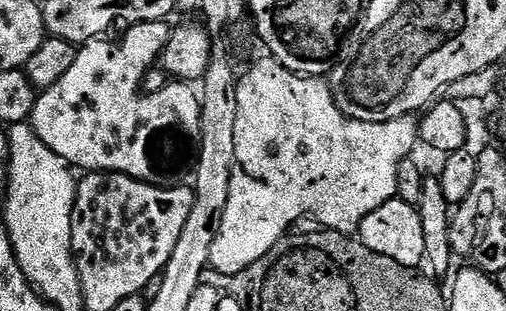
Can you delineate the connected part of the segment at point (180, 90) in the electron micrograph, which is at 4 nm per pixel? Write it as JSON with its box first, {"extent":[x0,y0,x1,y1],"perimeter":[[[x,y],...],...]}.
{"extent":[28,20,202,188],"perimeter":[[[153,20],[152,22],[140,22],[139,24],[131,24],[125,29],[126,33],[113,44],[110,38],[99,38],[90,40],[86,44],[78,48],[76,58],[72,62],[71,68],[64,73],[64,78],[60,78],[60,82],[56,82],[56,86],[45,89],[39,95],[34,113],[30,115],[28,123],[36,130],[36,134],[40,138],[40,142],[44,142],[44,146],[48,146],[48,150],[52,150],[56,154],[60,154],[60,158],[64,158],[67,164],[75,169],[86,168],[87,173],[92,172],[123,172],[126,176],[135,176],[137,180],[142,180],[145,184],[155,184],[158,188],[173,188],[182,186],[187,183],[188,177],[198,166],[198,147],[200,146],[200,110],[202,109],[202,101],[199,93],[194,92],[189,83],[186,82],[170,82],[166,88],[160,90],[159,93],[143,93],[141,90],[141,80],[145,76],[145,72],[155,67],[159,63],[164,46],[168,42],[172,28],[166,20]]]}

